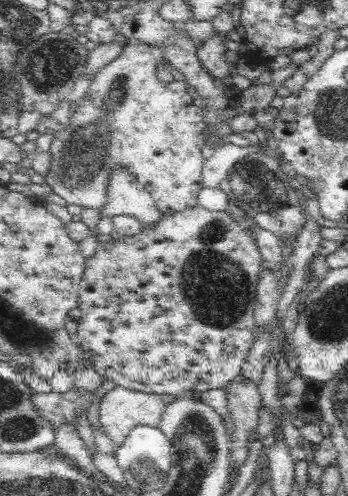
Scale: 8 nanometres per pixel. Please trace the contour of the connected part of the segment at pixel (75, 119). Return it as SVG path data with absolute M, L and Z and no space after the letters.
M139 41L130 42L123 46L117 59L95 73L84 97L75 109L70 110L70 124L67 127L62 127L50 116L39 120L35 130L40 135L52 133L54 136L49 149L52 159L50 171L44 177L44 183L69 205L103 211L107 177L113 168L123 166L133 173L139 184L149 190L161 214L179 213L198 207L199 193L205 188L202 176L205 158L201 150L206 145L204 130L207 125L203 109L193 104L194 99L187 92L187 82L163 82L155 76L159 63L165 63L164 58L157 60L153 56L153 46Z

